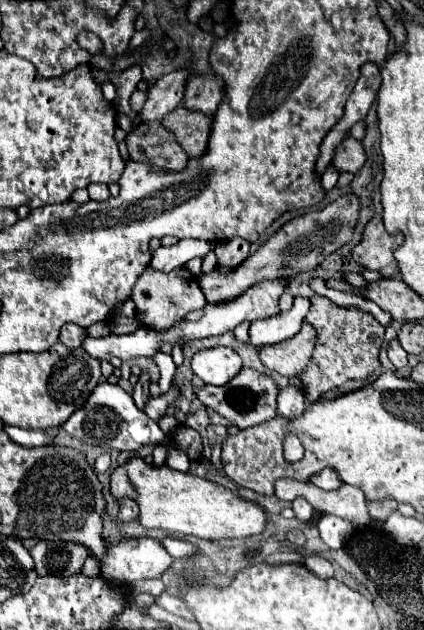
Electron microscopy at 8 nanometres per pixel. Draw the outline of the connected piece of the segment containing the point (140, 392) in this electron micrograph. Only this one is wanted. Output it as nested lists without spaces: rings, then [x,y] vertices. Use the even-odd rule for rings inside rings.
[[[142,372],[142,376],[138,378],[138,384],[136,384],[136,388],[134,388],[134,394],[132,394],[134,404],[136,404],[138,410],[144,410],[148,398],[150,398],[150,394],[148,394],[148,382],[150,382],[148,372]]]

